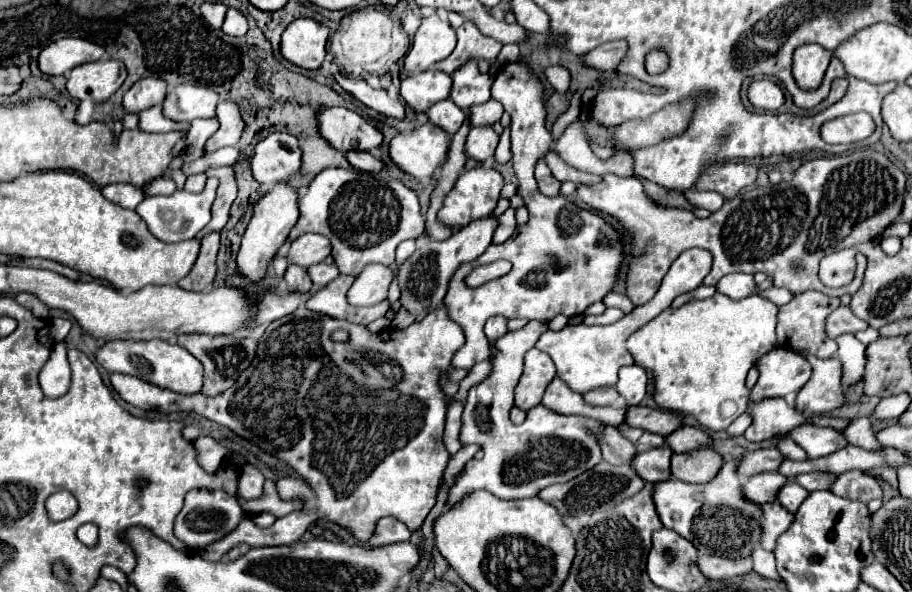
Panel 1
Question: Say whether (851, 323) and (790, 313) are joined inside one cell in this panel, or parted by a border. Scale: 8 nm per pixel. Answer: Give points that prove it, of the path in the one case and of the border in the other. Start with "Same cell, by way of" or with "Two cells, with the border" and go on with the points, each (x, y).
Two cells, with the border (835, 339), (831, 339), (830, 336), (827, 334), (826, 321), (827, 318), (840, 305)

